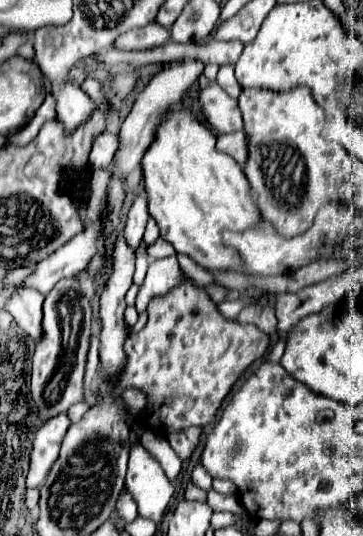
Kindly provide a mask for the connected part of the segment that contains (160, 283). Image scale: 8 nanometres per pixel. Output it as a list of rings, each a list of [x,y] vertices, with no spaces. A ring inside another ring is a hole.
[[[174,255],[166,257],[166,259],[150,261],[148,273],[146,273],[144,283],[142,283],[138,297],[136,297],[138,313],[146,311],[148,303],[154,297],[164,297],[166,293],[170,293],[174,287],[182,285],[184,281],[186,281],[186,275],[180,271],[178,261],[174,261]]]

